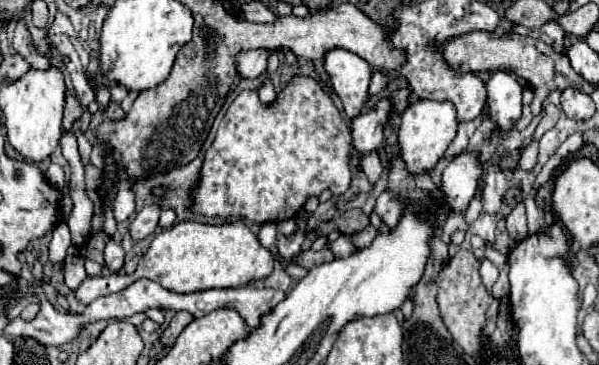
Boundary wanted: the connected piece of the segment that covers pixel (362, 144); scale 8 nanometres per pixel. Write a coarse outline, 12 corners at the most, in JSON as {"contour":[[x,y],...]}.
{"contour":[[381,98],[375,110],[351,120],[359,154],[379,148],[393,100]]}

